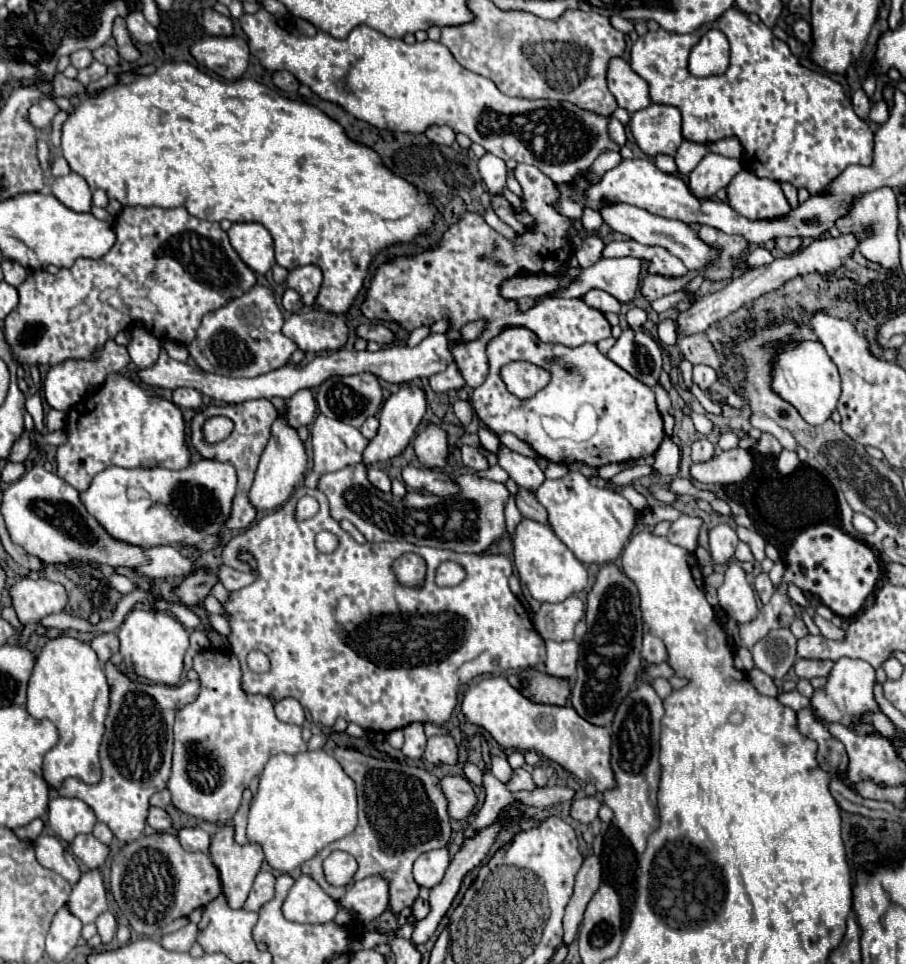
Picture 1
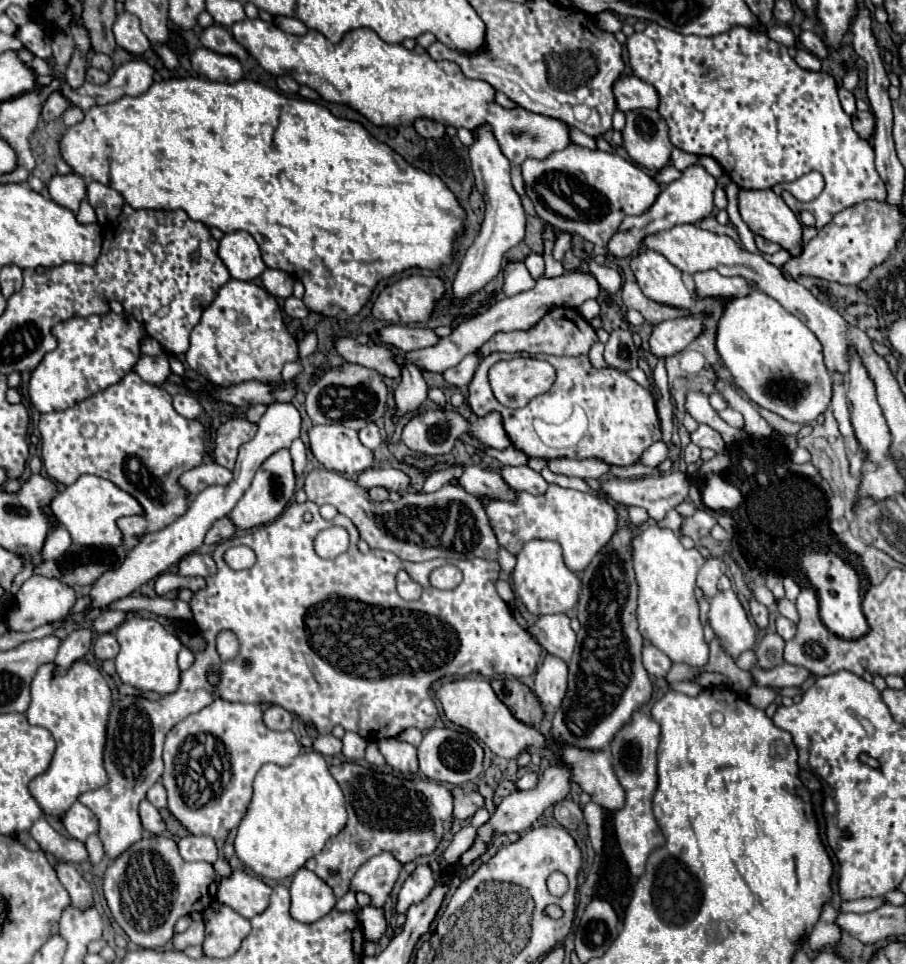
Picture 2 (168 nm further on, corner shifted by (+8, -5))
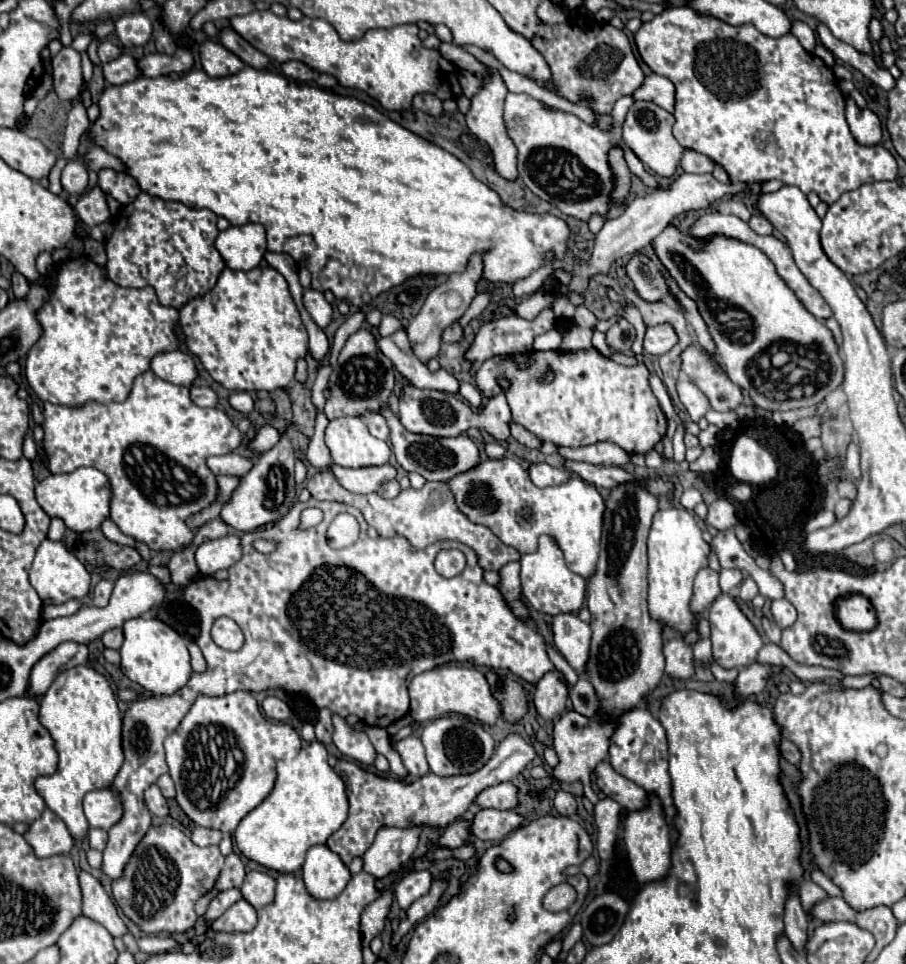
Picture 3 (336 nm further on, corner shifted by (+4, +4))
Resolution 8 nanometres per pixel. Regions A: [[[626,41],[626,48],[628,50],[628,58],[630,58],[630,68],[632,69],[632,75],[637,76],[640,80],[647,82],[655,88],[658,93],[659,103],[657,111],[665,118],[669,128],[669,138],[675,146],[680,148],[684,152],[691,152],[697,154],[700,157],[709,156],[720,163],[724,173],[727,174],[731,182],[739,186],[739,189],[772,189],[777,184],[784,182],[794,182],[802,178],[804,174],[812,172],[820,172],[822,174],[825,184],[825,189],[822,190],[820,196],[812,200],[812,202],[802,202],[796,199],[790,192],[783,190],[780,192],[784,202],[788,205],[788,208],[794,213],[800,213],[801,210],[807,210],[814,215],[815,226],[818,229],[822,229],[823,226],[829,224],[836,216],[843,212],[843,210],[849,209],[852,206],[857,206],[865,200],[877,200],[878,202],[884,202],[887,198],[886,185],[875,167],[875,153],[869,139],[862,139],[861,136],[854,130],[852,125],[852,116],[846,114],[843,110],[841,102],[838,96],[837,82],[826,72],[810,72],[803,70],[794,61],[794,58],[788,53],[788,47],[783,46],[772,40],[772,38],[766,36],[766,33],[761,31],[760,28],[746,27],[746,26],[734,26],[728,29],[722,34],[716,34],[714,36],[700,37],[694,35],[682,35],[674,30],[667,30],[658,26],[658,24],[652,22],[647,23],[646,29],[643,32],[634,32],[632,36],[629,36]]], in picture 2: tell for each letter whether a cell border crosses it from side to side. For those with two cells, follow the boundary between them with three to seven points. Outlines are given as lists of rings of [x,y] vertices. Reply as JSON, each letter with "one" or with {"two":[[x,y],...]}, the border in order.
{"A":"one"}

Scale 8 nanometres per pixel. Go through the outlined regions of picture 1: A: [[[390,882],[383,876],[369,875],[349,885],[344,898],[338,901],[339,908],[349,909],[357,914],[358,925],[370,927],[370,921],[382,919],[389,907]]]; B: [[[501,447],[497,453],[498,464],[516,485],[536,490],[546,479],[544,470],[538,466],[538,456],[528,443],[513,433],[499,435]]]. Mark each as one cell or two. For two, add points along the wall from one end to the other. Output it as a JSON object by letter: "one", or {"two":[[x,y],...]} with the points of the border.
{"A":"one","B":{"two":[[501,446],[504,445],[515,452],[536,459]]}}

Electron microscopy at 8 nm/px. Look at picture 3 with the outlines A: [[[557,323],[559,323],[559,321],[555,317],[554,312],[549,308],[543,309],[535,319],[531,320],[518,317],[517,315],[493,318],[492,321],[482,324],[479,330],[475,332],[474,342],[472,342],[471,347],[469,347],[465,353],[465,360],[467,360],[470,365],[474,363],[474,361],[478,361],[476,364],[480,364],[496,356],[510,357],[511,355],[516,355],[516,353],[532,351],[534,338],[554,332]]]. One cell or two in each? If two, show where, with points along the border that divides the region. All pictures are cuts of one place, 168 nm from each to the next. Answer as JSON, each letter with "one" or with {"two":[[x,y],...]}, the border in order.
{"A":"one"}

